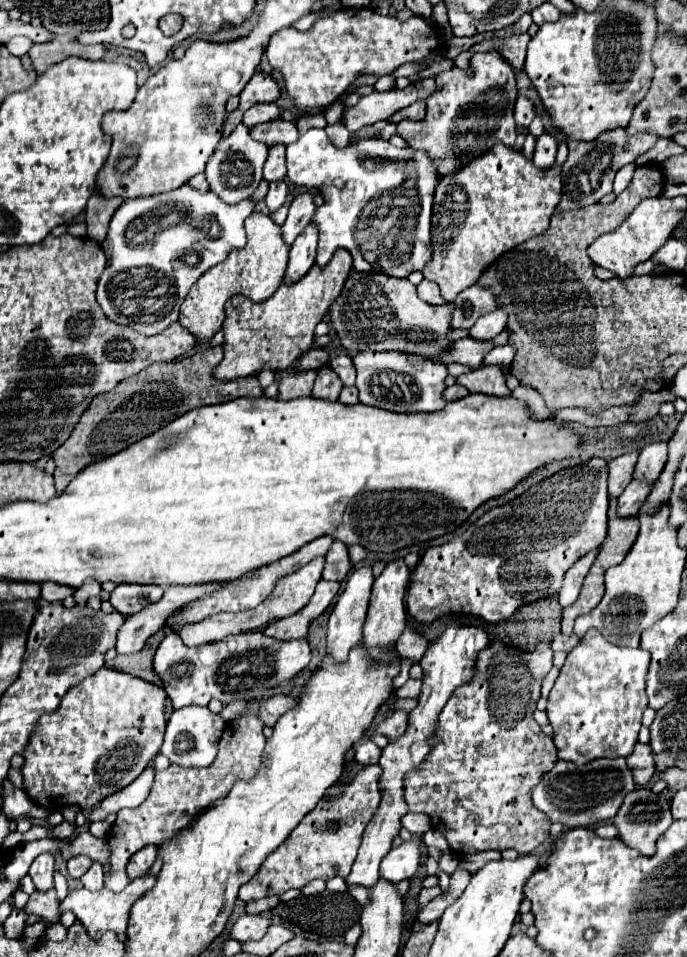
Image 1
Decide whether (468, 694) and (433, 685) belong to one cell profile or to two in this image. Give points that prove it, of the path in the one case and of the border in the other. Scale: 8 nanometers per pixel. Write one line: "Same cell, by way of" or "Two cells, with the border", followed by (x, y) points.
Two cells, with the border (436, 727), (440, 712), (444, 709), (446, 702), (452, 697), (454, 690), (458, 686), (468, 683), (469, 677), (473, 675), (473, 669), (478, 656)

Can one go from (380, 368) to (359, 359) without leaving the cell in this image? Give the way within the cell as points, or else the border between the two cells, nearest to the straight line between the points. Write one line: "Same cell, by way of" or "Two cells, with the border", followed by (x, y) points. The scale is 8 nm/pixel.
Same cell, by way of (370, 362)

